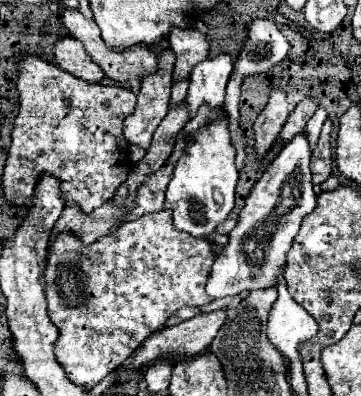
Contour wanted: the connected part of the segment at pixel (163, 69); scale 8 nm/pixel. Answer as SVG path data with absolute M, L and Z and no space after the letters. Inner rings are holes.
M164 48L158 54L158 70L142 78L136 108L124 120L124 136L130 144L140 144L148 148L148 142L152 140L156 126L168 112L172 68L174 68L174 52L170 48Z

